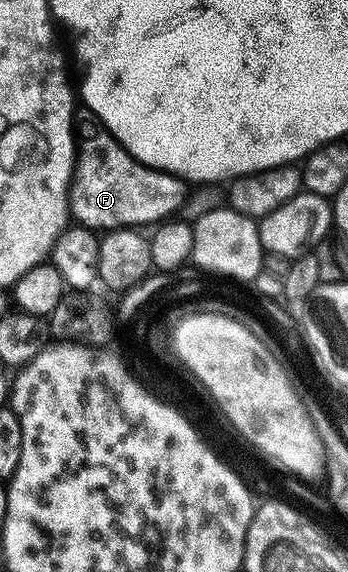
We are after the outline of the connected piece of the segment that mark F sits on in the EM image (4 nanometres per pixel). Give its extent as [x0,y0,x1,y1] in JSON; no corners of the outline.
[71,107,188,230]

